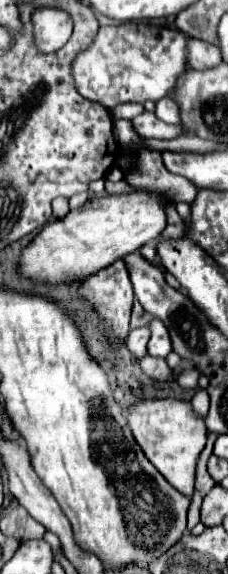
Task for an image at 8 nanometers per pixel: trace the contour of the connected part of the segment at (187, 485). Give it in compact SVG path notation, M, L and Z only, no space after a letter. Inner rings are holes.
M171 398L149 400L149 402L129 408L127 420L135 434L137 444L143 448L149 462L165 476L165 480L175 490L179 490L181 494L191 498L197 458L199 458L201 450L205 448L205 440L207 440L205 422L199 416L195 416L191 404L183 402L183 400L171 400Z

